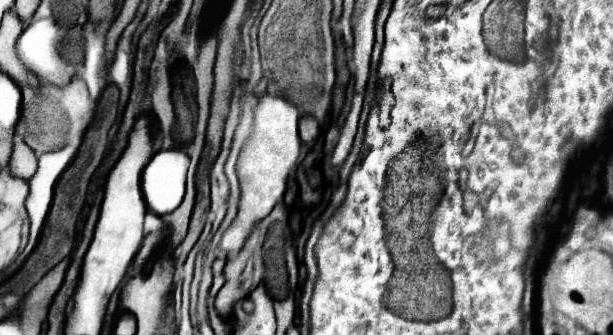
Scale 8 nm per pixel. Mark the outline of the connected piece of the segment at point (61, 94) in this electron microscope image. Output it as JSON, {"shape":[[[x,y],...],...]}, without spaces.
{"shape":[[[75,76],[73,82],[65,88],[41,84],[41,90],[21,86],[21,92],[23,92],[23,110],[21,120],[17,124],[17,134],[25,138],[27,146],[33,148],[37,156],[63,148],[73,138],[83,138],[87,126],[93,122],[95,102],[91,100],[87,84],[81,80],[81,76]]]}

